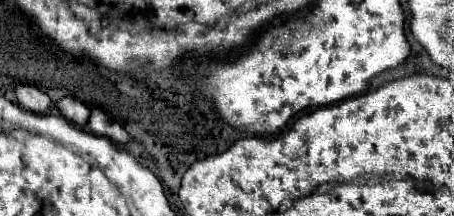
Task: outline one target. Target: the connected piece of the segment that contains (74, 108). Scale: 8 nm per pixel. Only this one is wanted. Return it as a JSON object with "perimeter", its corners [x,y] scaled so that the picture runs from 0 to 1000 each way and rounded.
{"perimeter":[[[159,449],[132,458],[132,468],[128,468],[128,505],[132,505],[132,523],[137,523],[150,560],[159,560],[163,579],[185,588],[185,579],[194,569],[198,505],[185,495],[176,468],[167,468],[167,458],[159,458]]]}

